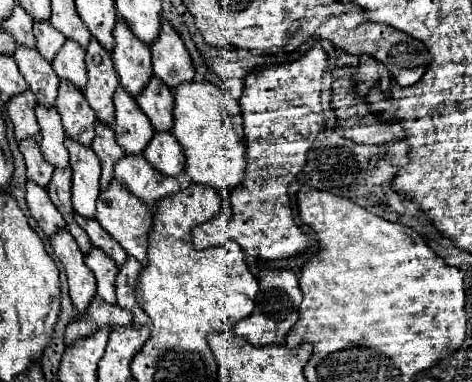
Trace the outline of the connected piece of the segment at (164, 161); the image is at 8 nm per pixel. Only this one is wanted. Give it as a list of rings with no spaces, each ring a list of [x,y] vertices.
[[[155,133],[143,157],[153,165],[155,171],[167,177],[177,177],[185,167],[181,145],[177,143],[177,139],[173,139],[173,133]]]

